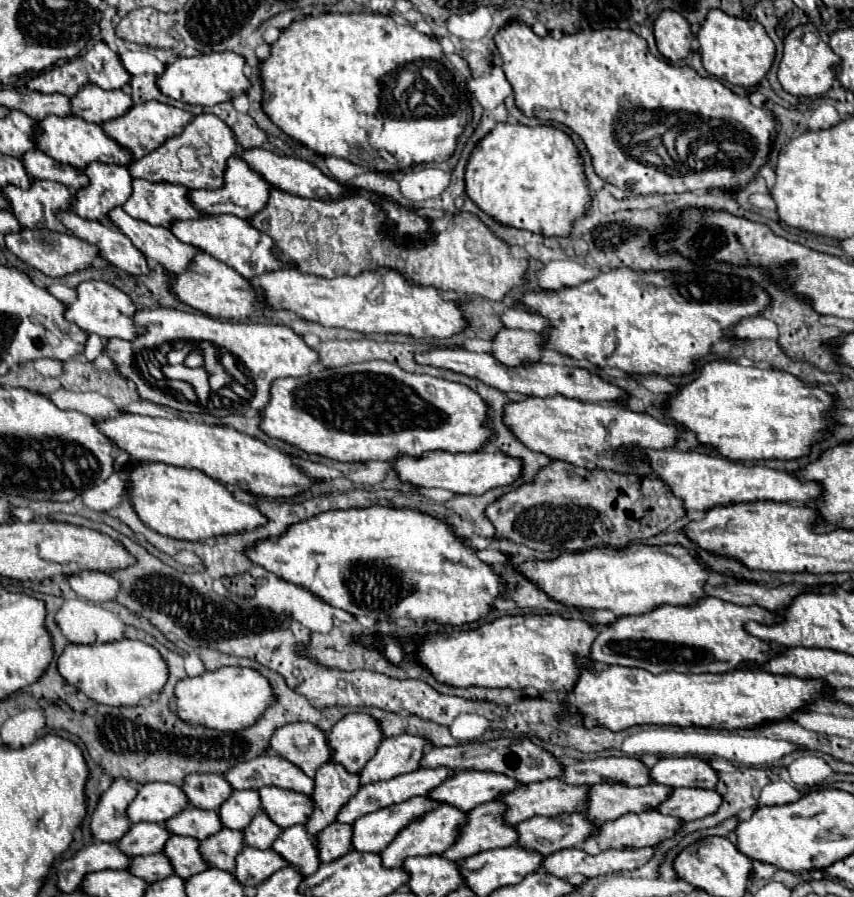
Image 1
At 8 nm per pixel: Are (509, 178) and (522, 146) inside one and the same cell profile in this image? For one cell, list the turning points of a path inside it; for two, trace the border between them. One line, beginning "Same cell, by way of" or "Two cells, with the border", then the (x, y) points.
Same cell, by way of (511, 162)

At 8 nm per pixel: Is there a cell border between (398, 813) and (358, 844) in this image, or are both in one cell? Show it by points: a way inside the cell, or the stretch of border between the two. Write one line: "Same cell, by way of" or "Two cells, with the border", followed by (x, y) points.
Same cell, by way of (384, 825), (370, 825)

